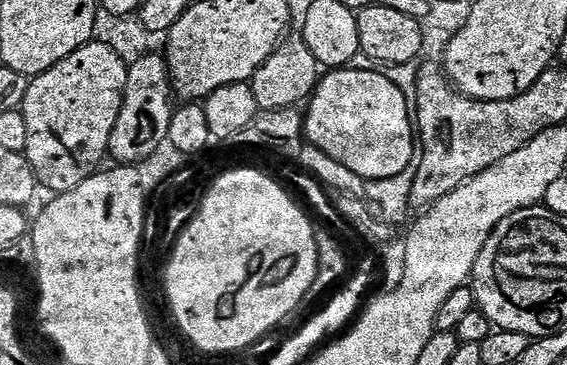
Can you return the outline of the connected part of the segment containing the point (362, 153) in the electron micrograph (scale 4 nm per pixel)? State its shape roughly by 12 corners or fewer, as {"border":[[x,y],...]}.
{"border":[[336,68],[306,138],[365,180],[410,164],[414,122],[384,72]]}

